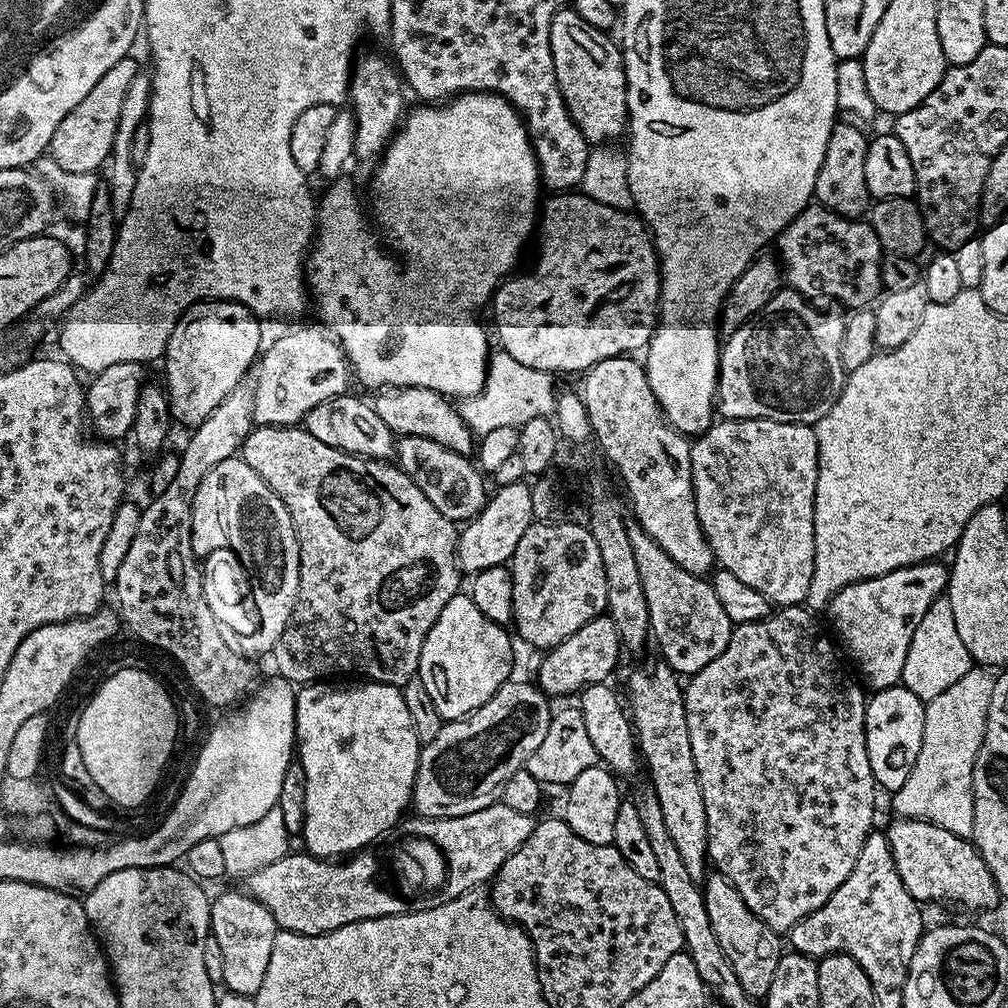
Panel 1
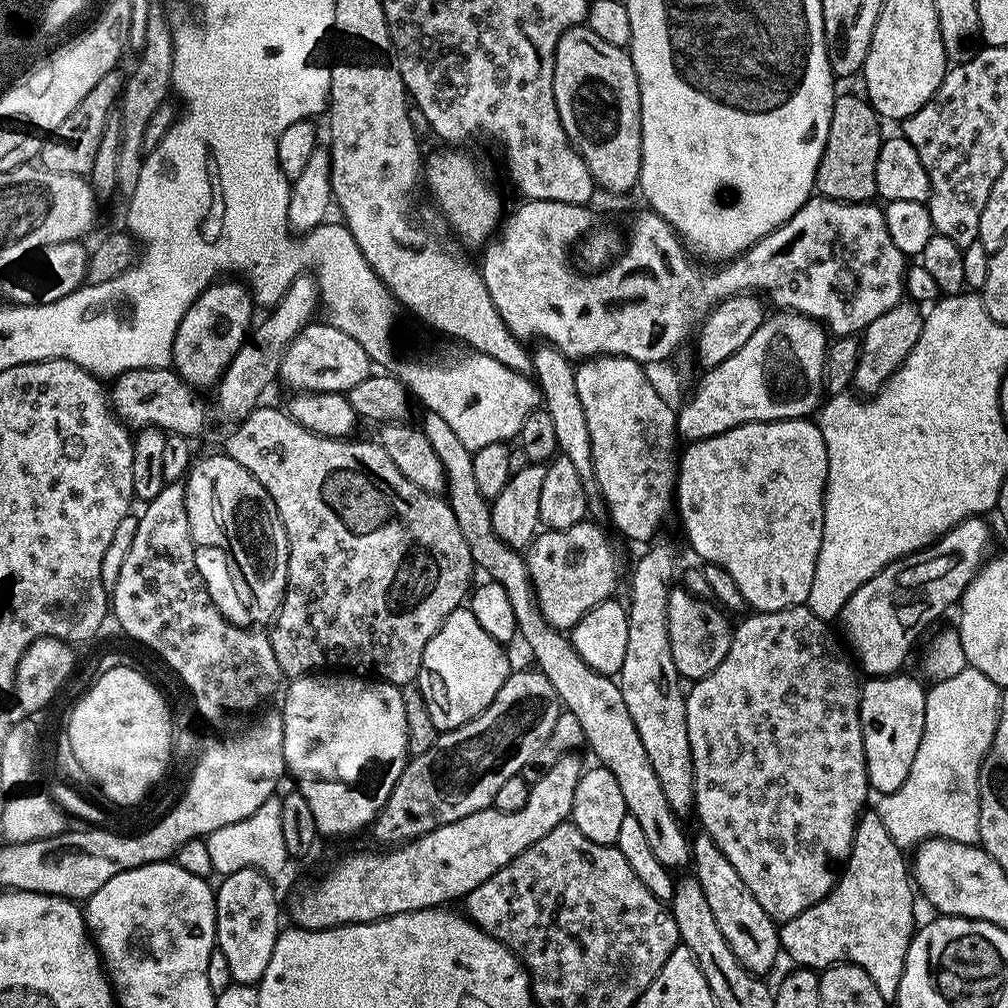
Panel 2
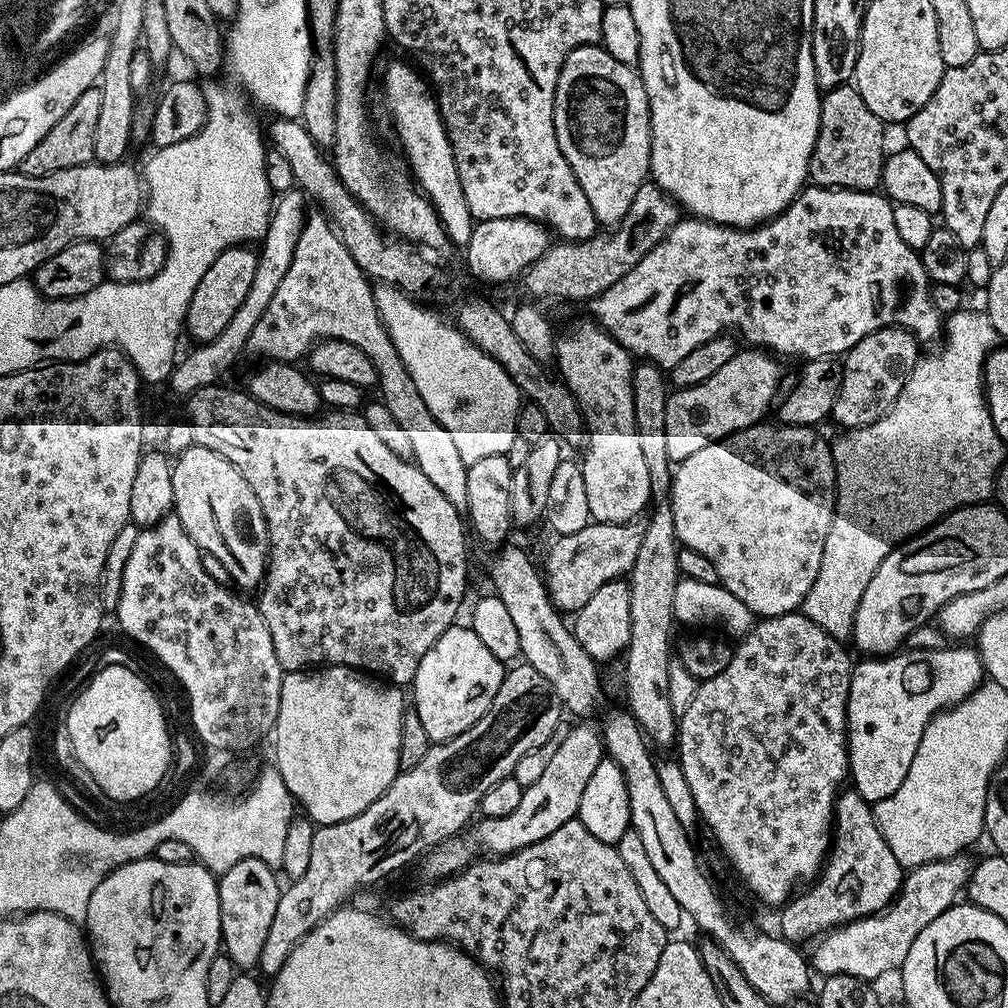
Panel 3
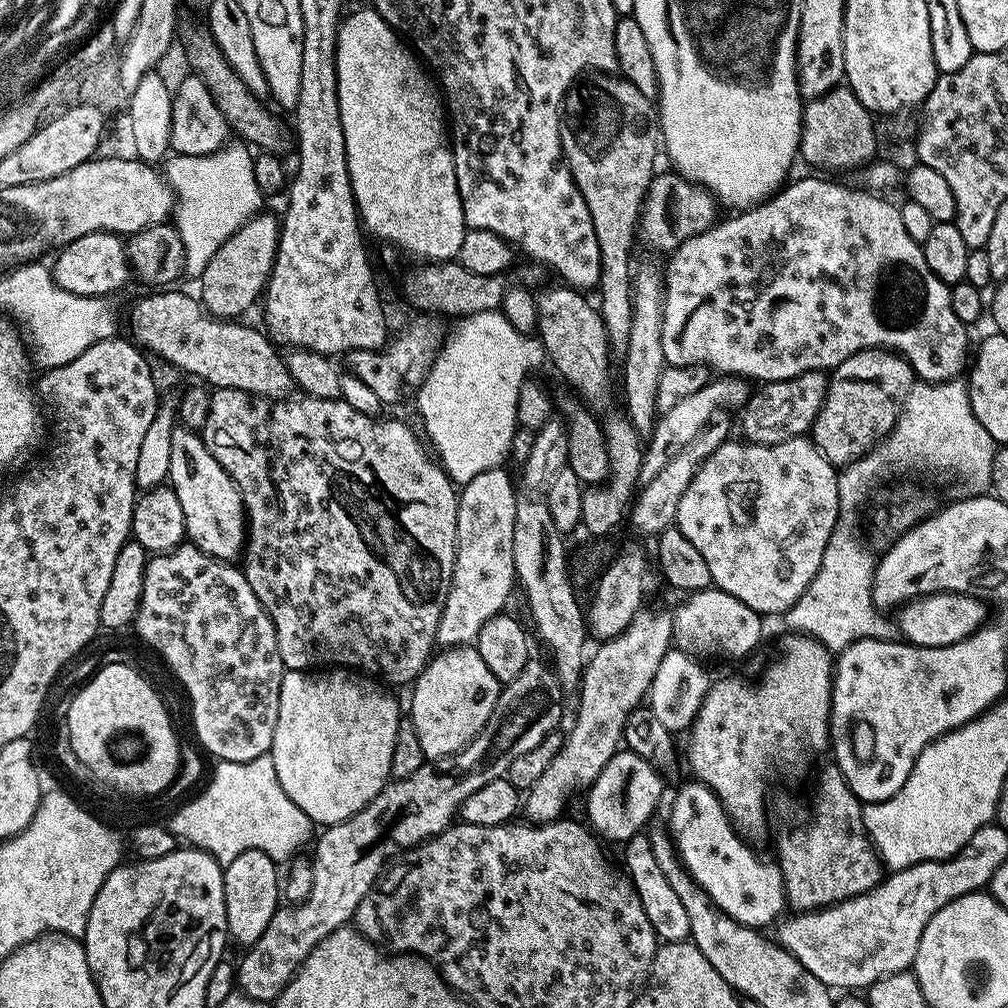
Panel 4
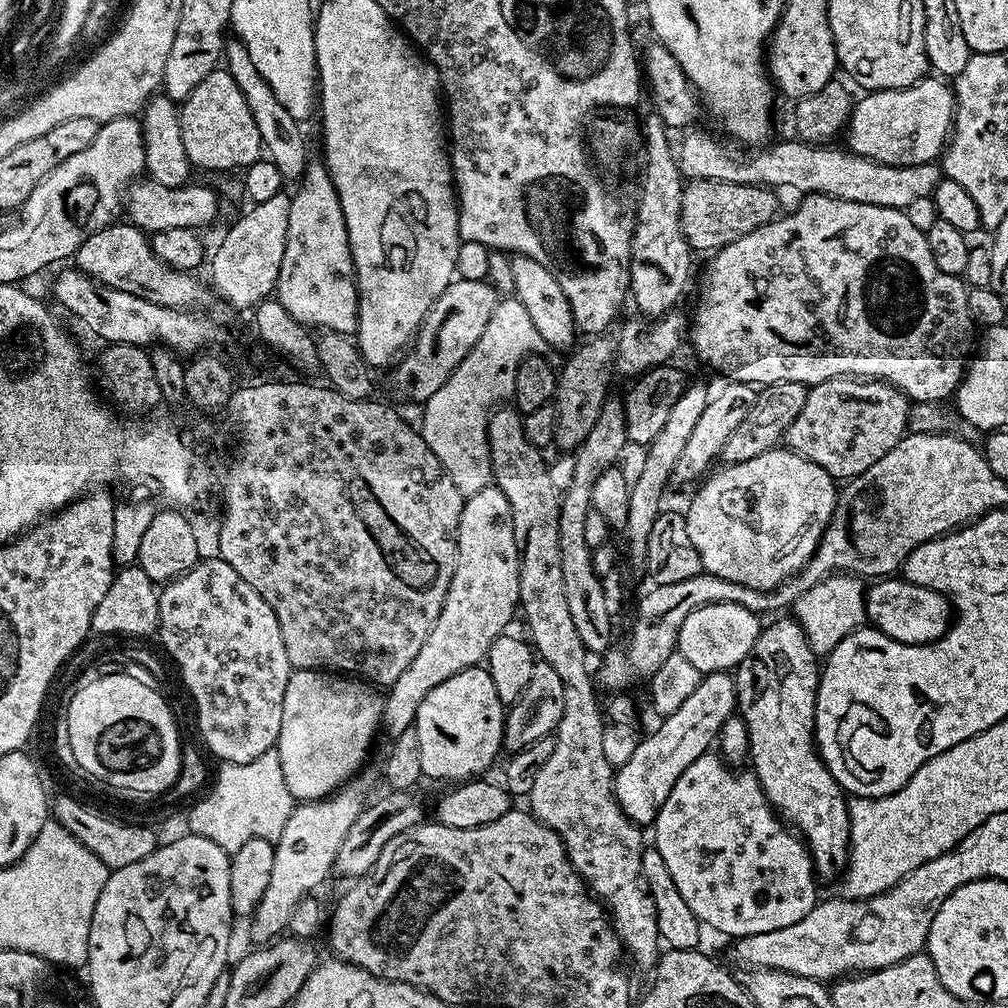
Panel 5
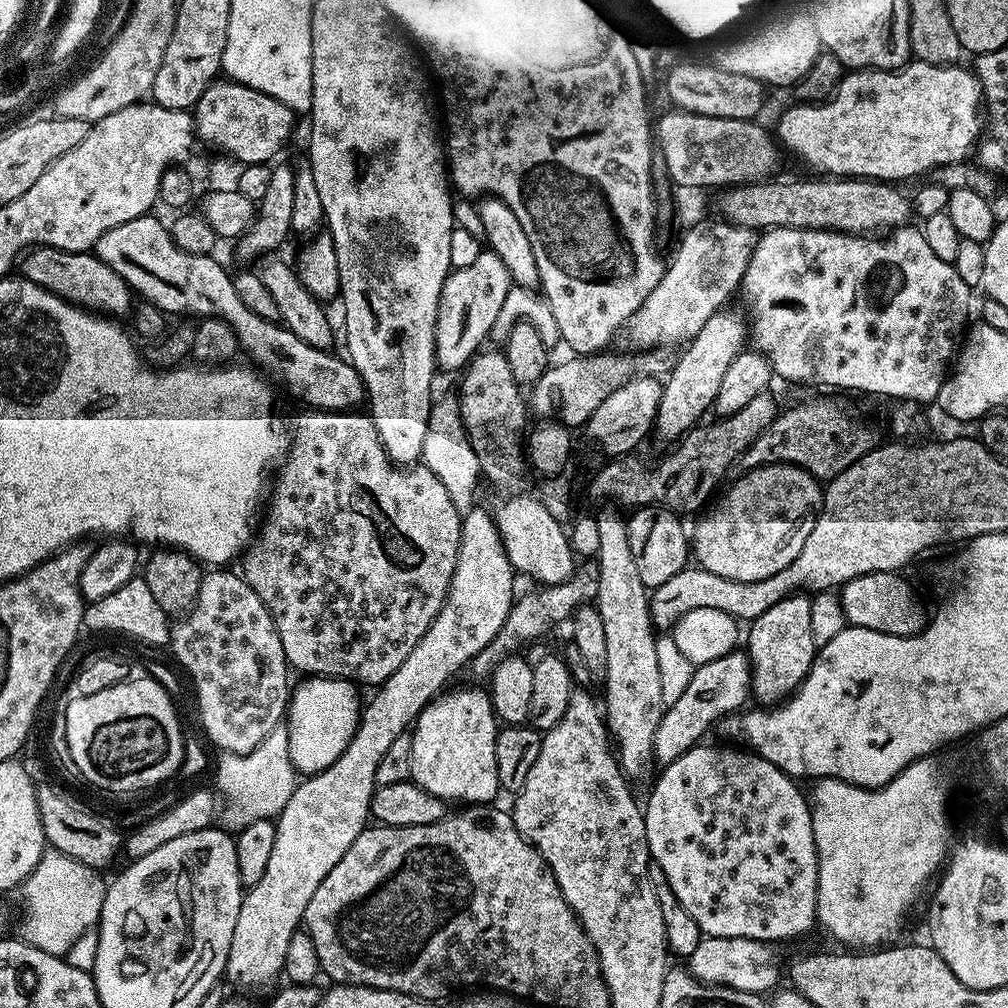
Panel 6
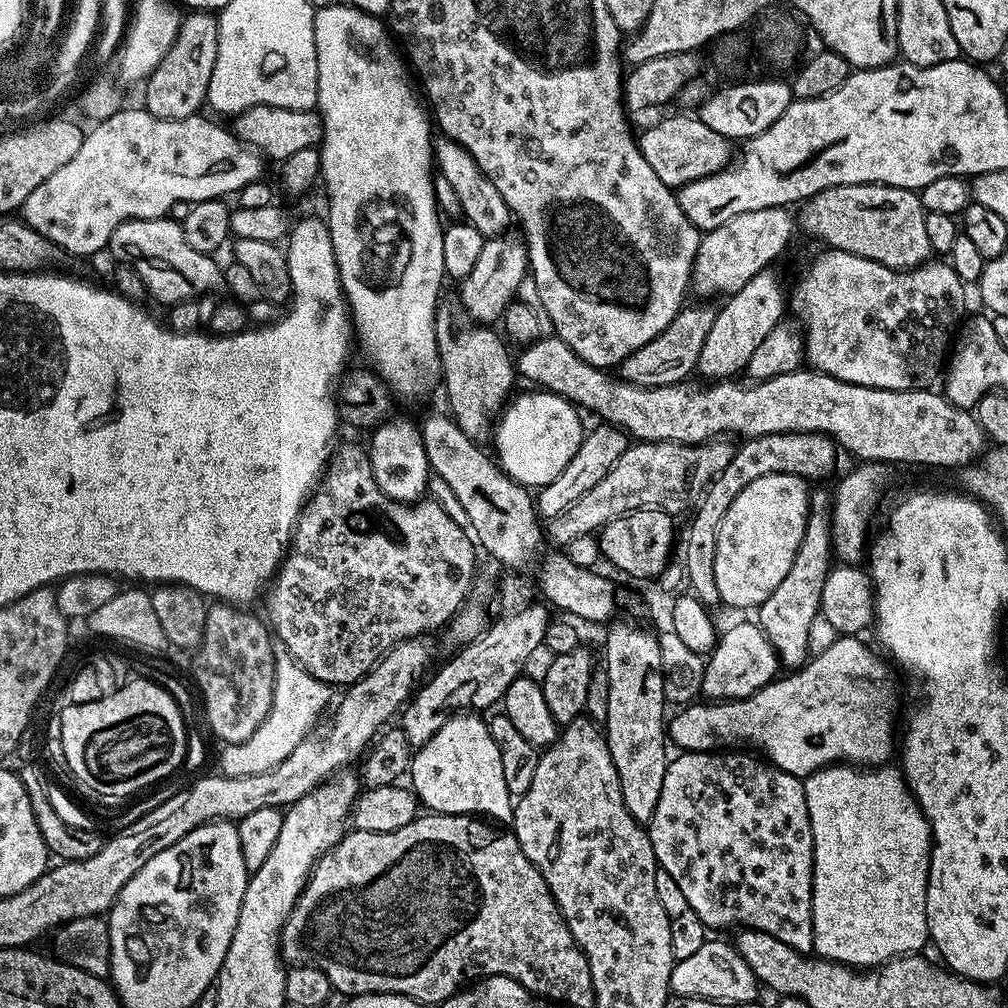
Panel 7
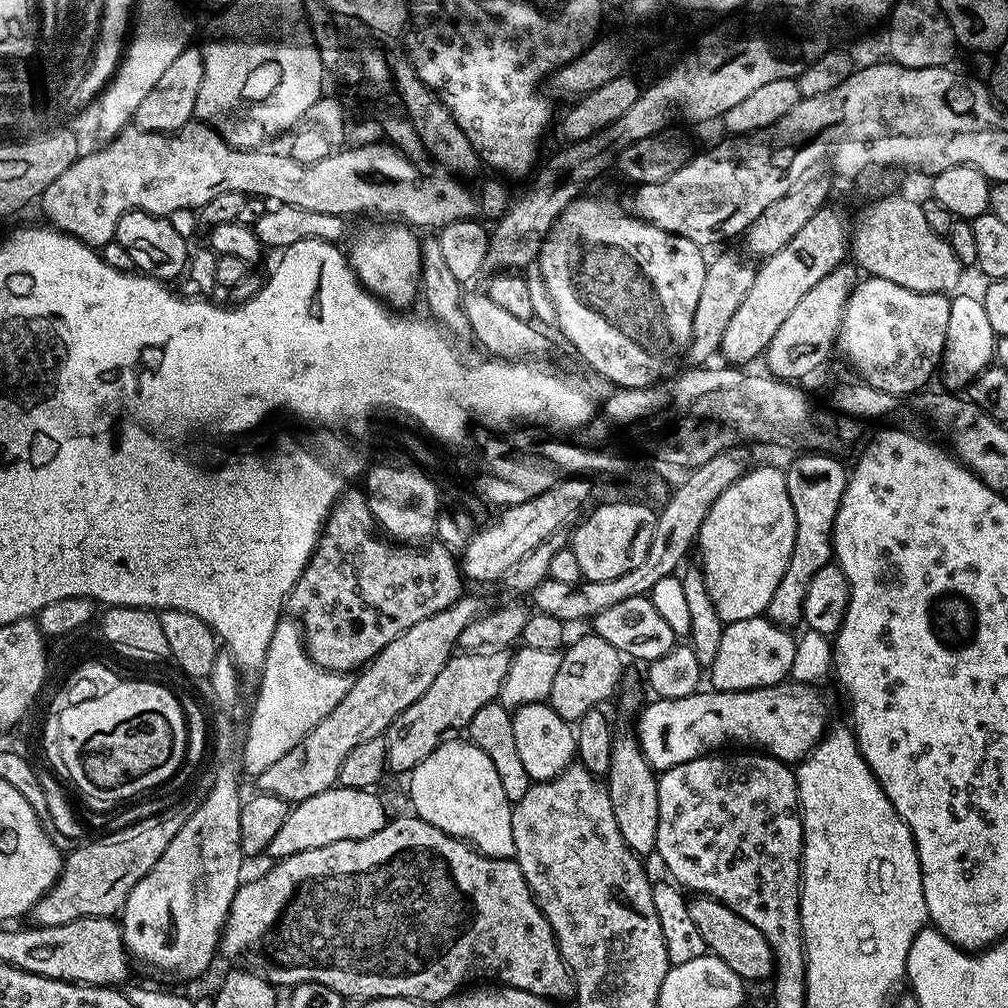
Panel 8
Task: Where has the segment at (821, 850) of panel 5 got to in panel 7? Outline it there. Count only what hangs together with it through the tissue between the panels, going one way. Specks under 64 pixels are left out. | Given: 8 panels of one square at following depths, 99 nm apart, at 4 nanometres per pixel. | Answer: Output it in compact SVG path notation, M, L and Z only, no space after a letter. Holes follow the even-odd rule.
M813 491L808 497L808 521L794 558L790 574L782 578L778 590L766 598L758 609L758 623L766 634L770 646L780 658L785 669L803 668L810 659L810 626L821 615L822 588L826 583L828 572L834 567L832 550L832 499L824 492Z

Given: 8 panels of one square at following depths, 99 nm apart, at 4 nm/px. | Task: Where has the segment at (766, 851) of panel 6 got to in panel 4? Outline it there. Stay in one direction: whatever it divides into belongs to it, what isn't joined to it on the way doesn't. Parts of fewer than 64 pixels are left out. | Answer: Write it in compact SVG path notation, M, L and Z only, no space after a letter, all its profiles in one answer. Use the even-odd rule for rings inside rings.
M691 783L684 784L677 790L666 821L668 835L672 837L672 845L676 848L676 854L683 862L684 869L690 874L693 882L712 899L714 906L718 906L718 910L722 910L734 922L757 930L767 929L767 924L775 925L786 912L784 875L779 863L775 859L767 860L766 857L759 856L752 849L755 847L737 834L722 802L718 802L718 798L705 784Z

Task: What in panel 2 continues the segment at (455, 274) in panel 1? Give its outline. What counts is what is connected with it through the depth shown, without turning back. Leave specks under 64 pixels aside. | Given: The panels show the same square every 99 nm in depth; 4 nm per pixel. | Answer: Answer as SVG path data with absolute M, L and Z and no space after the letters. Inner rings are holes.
M452 146L445 147L443 150L445 152L436 152L429 160L427 157L426 167L422 172L427 191L429 188L433 198L440 203L439 211L447 227L455 235L456 232L460 235L458 240L461 245L487 245L488 241L493 239L497 229L501 227L500 211L503 210L504 204L500 201L499 194L484 181L479 166L464 153L464 150L457 150Z

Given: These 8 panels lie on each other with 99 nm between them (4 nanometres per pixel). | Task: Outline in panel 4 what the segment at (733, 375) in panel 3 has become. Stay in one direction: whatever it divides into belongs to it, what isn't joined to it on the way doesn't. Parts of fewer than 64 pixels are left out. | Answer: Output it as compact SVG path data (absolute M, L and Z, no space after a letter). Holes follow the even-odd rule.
M721 375L719 378L709 379L708 384L702 386L702 390L698 390L698 394L690 394L687 398L682 398L682 402L678 402L678 406L664 412L657 419L651 436L647 437L646 443L643 445L644 457L638 470L639 487L646 487L661 472L662 466L666 466L666 462L670 462L670 458L674 458L674 454L682 454L682 450L686 450L686 446L690 446L690 442L694 442L694 438L698 438L701 430L717 414L727 413L729 411L727 408L743 409L748 402L749 395L750 384L747 379Z

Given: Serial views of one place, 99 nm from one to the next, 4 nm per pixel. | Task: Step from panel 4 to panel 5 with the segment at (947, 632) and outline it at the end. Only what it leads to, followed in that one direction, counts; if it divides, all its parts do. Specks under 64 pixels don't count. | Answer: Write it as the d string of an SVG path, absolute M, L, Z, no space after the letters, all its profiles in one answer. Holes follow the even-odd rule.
M900 576L883 577L865 593L865 617L877 631L904 645L932 644L948 632L952 607L944 595L934 589L911 583Z

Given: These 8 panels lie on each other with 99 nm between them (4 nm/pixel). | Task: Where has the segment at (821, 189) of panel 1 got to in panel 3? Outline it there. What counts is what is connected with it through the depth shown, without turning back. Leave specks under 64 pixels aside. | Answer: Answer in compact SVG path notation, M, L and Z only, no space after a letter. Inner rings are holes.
M851 84L827 89L820 102L820 129L808 163L808 180L818 188L845 188L875 192L881 187L884 169L886 125L862 102L862 94Z

